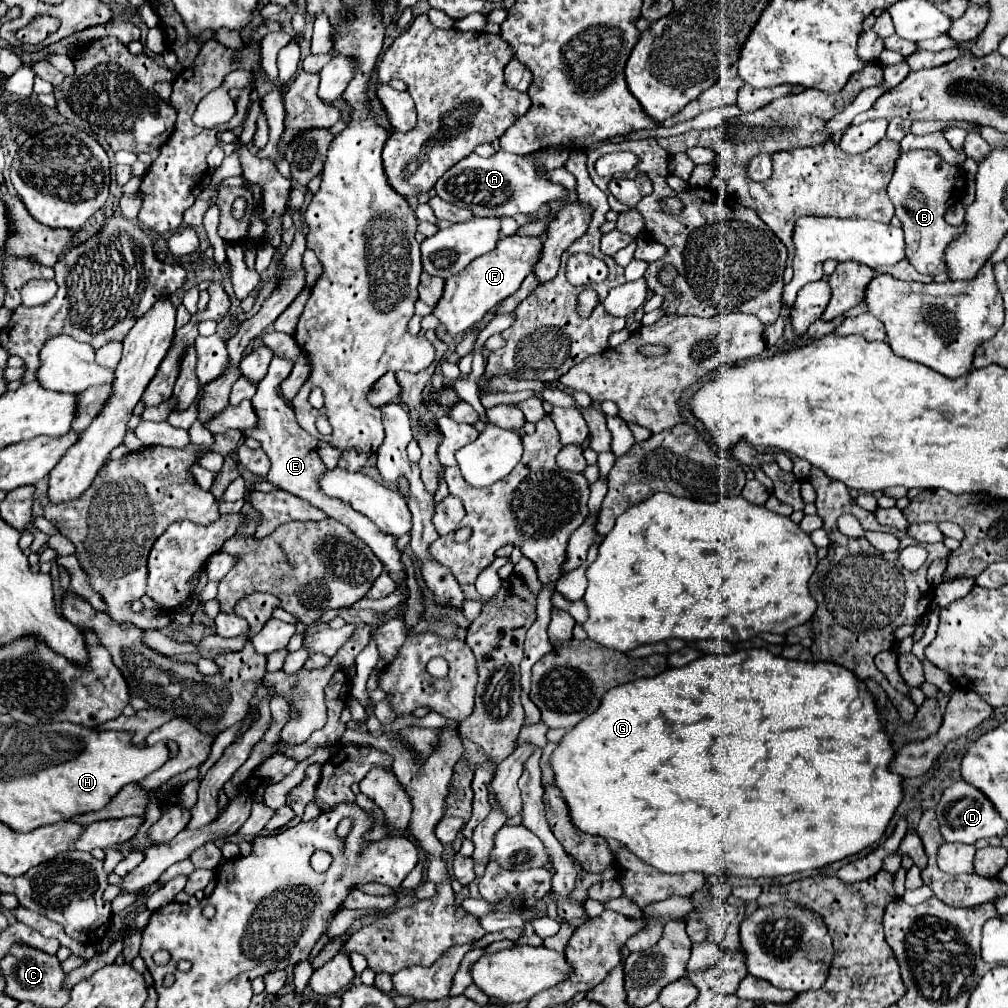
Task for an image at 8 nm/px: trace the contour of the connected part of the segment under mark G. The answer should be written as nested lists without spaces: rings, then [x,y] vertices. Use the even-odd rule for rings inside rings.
[[[751,648],[737,650],[727,656],[705,654],[687,666],[669,668],[655,678],[639,678],[609,690],[603,696],[601,706],[563,736],[551,756],[551,768],[555,770],[555,784],[561,788],[563,798],[571,808],[571,818],[579,830],[619,840],[639,860],[661,872],[761,878],[817,870],[859,854],[879,842],[895,810],[903,802],[905,778],[887,770],[891,754],[895,754],[895,748],[887,734],[887,722],[877,708],[875,696],[867,690],[865,682],[855,678],[855,674],[843,670],[843,666],[835,666],[835,662],[787,660],[771,654],[767,648]]]

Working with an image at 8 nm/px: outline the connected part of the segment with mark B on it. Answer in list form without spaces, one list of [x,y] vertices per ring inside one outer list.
[[[935,150],[901,152],[887,194],[895,206],[897,218],[903,222],[907,258],[921,274],[937,276],[947,270],[945,250],[955,238],[965,232],[965,224],[951,226],[945,222],[945,212],[965,194],[965,176],[961,168],[947,164]]]

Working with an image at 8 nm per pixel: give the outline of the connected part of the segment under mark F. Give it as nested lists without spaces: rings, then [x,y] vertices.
[[[515,234],[499,240],[491,252],[475,258],[471,266],[465,266],[459,274],[451,276],[445,282],[445,292],[439,304],[435,306],[433,314],[441,320],[441,324],[447,328],[449,334],[465,332],[473,324],[481,322],[483,316],[491,308],[495,308],[501,300],[505,300],[515,290],[519,290],[523,278],[527,278],[527,274],[531,274],[535,264],[539,262],[541,248],[543,248],[543,240],[539,236]]]

